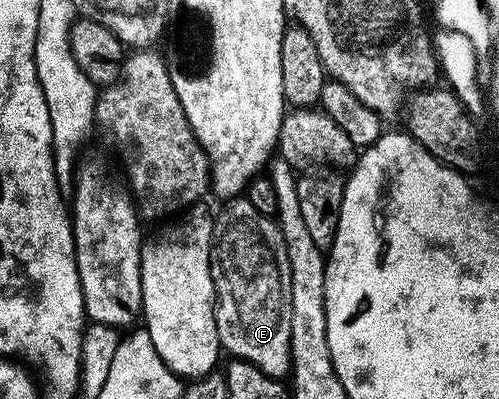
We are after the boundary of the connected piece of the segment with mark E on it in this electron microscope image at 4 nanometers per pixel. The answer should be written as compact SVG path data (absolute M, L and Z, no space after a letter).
M236 197L224 207L211 232L219 346L228 356L260 367L271 379L286 380L291 369L291 274L283 235L278 222L257 213L246 197Z

